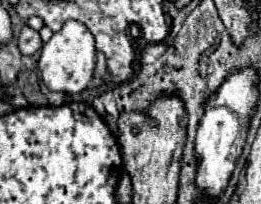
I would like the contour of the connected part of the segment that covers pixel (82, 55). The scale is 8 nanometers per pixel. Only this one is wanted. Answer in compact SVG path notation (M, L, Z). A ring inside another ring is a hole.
M67 21L61 31L53 33L53 37L43 45L37 69L41 73L41 81L49 91L63 93L81 93L93 79L95 67L95 39L91 31L79 21Z

